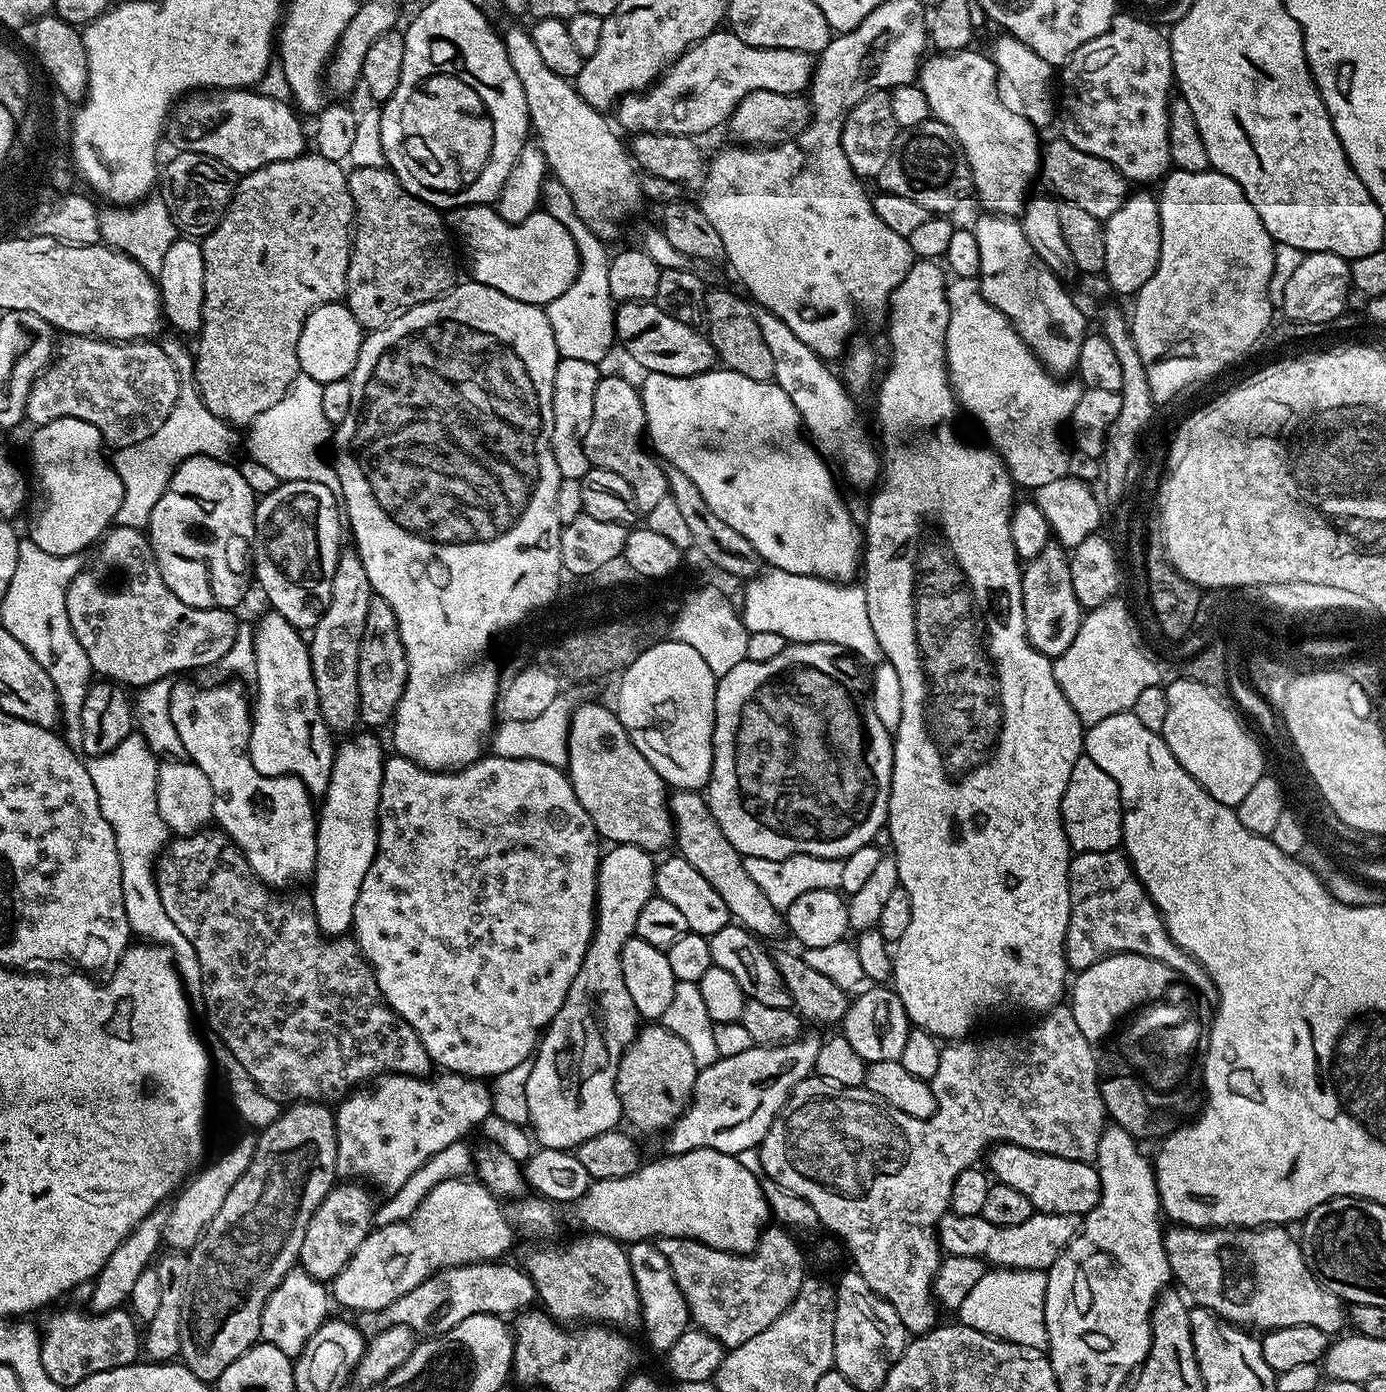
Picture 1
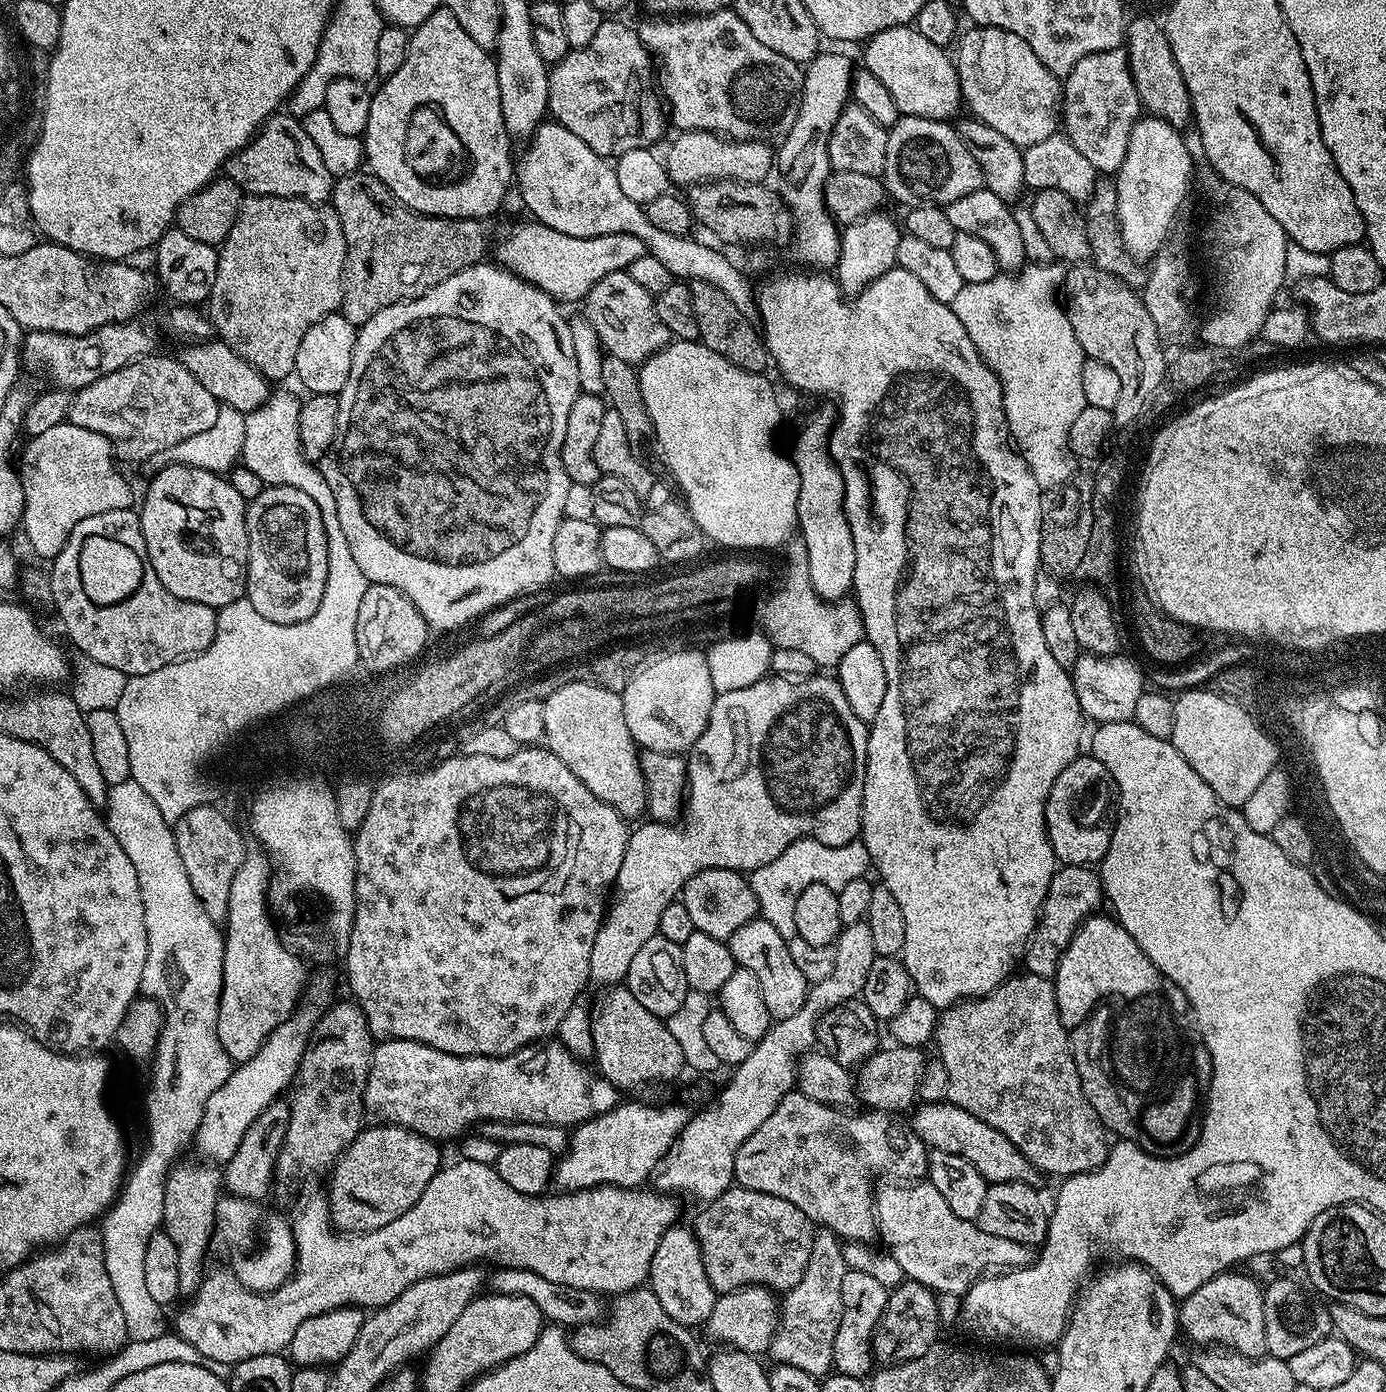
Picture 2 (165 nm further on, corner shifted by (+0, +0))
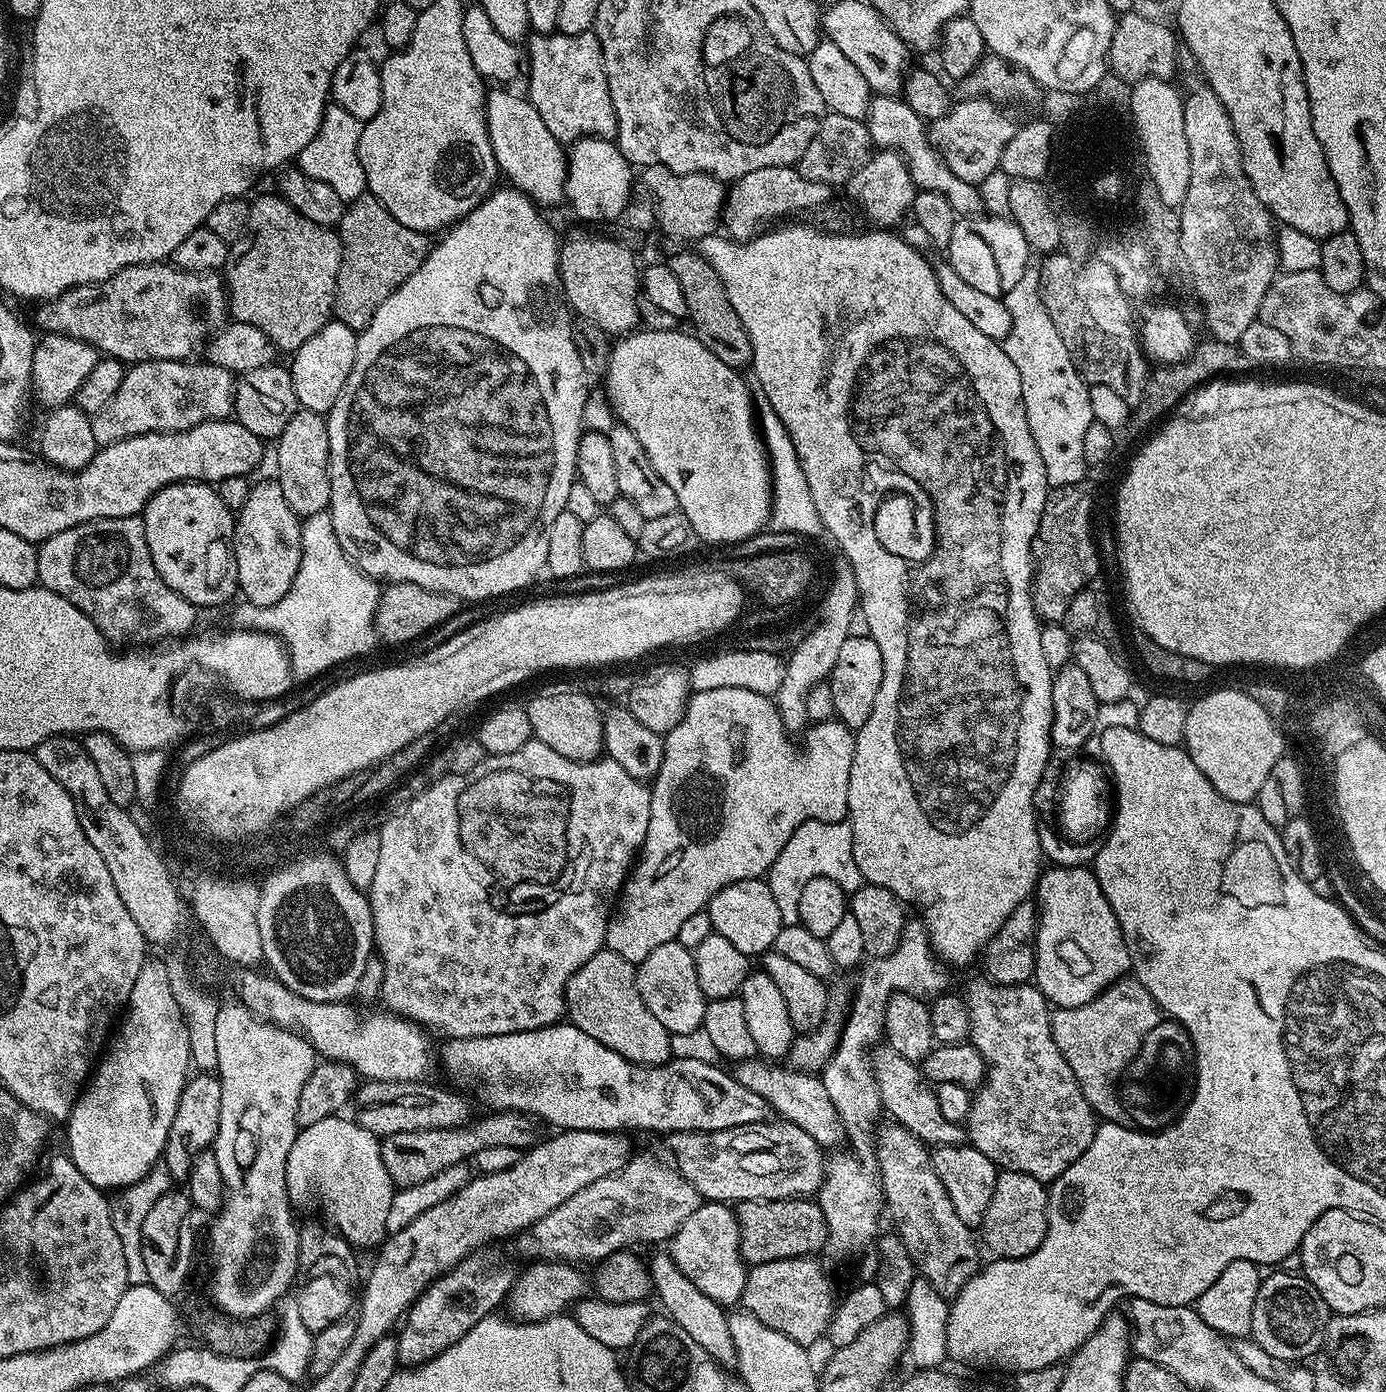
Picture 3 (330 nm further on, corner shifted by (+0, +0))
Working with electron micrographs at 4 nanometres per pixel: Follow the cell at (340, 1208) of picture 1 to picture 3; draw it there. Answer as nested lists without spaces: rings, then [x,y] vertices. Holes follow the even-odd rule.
[[[493,1111],[492,1116],[484,1116],[473,1119],[470,1126],[463,1128],[447,1128],[446,1130],[426,1130],[425,1132],[411,1132],[410,1134],[394,1134],[393,1136],[383,1137],[381,1146],[378,1148],[378,1160],[384,1163],[384,1168],[388,1171],[390,1179],[400,1188],[414,1186],[416,1183],[434,1178],[442,1170],[455,1164],[462,1164],[471,1161],[478,1150],[490,1150],[490,1146],[510,1146],[527,1150],[541,1139],[542,1133],[539,1132],[537,1121],[533,1117],[527,1116],[524,1112],[497,1112]]]

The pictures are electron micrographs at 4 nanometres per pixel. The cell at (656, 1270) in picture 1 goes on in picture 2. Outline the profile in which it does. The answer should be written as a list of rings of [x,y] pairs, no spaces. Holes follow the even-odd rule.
[[[680,1227],[668,1228],[662,1242],[658,1242],[658,1250],[654,1250],[654,1258],[650,1262],[647,1283],[658,1302],[662,1302],[662,1310],[666,1310],[674,1322],[695,1329],[696,1324],[707,1325],[718,1294],[710,1286],[710,1278],[706,1278],[706,1266],[702,1266],[702,1254],[693,1229]]]

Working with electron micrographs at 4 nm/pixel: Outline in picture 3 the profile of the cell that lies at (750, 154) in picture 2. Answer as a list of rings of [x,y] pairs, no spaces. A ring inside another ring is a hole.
[[[661,164],[644,168],[640,175],[645,188],[643,191],[655,205],[659,231],[674,238],[686,238],[694,242],[711,235],[717,229],[727,196],[723,181],[704,172],[678,175]]]

